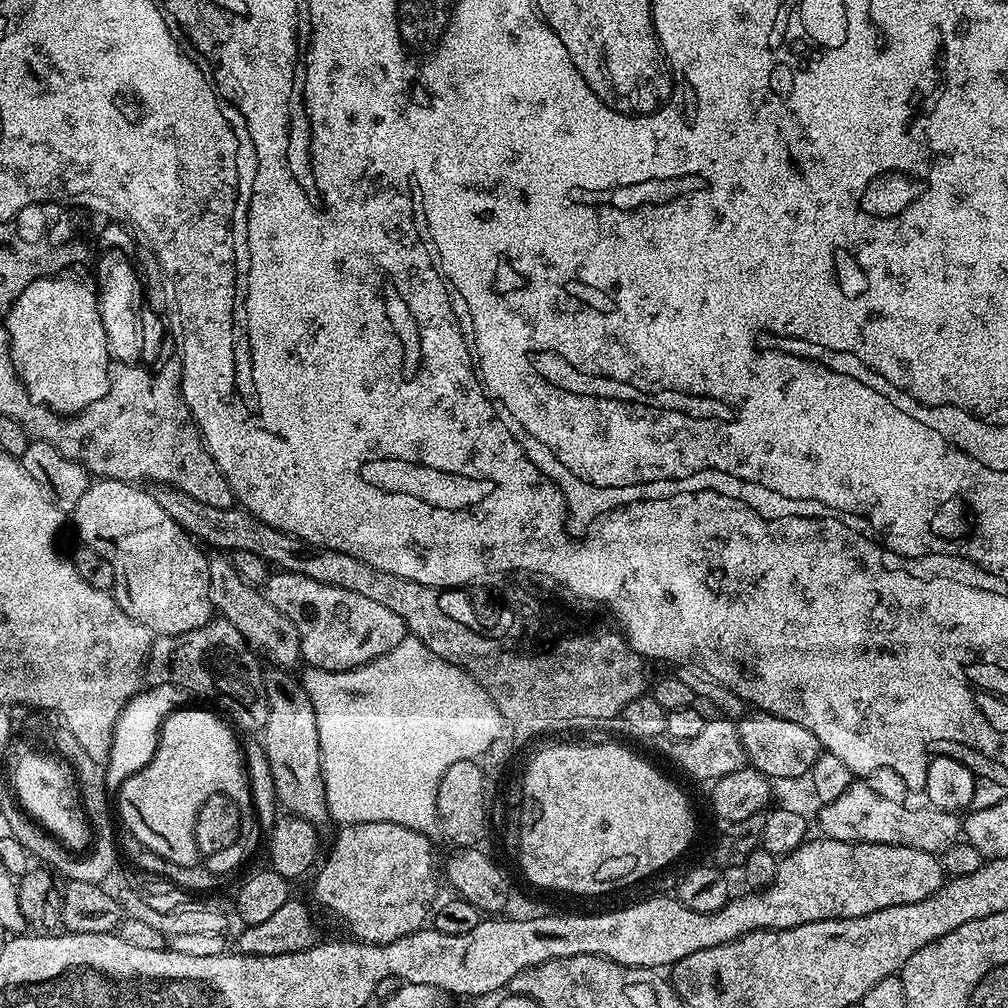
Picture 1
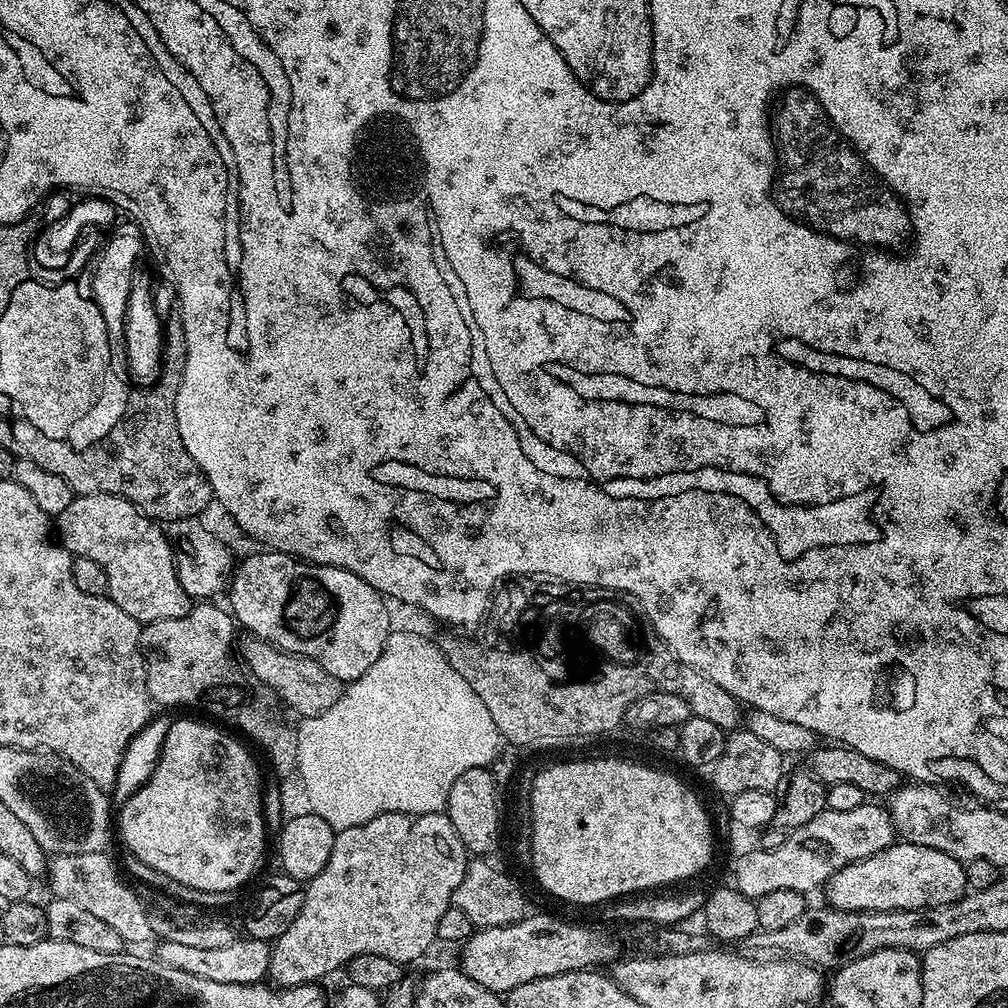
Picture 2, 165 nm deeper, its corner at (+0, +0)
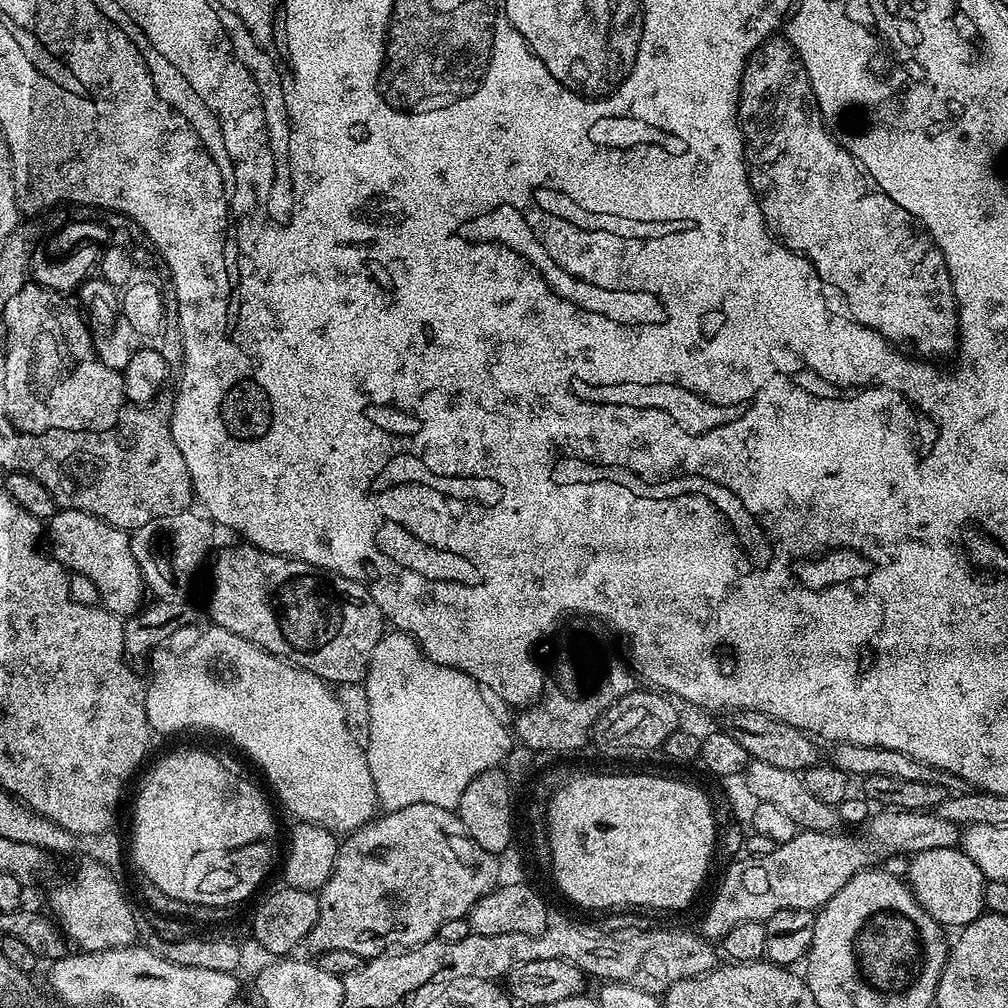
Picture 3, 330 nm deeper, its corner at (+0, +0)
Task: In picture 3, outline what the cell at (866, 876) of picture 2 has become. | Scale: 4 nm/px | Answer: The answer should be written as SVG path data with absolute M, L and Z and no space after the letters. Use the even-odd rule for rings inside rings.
M959 847L917 852L908 864L906 883L927 912L945 929L959 930L974 922L985 911L982 870Z

